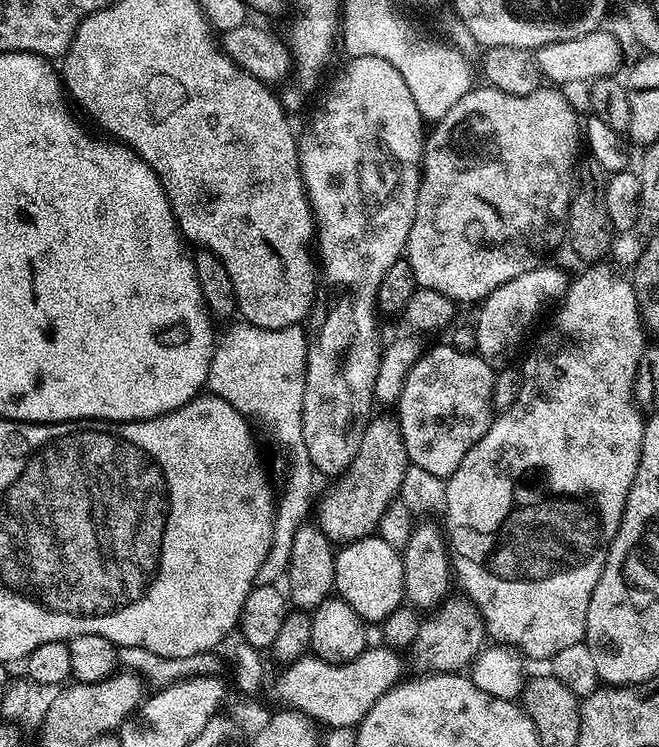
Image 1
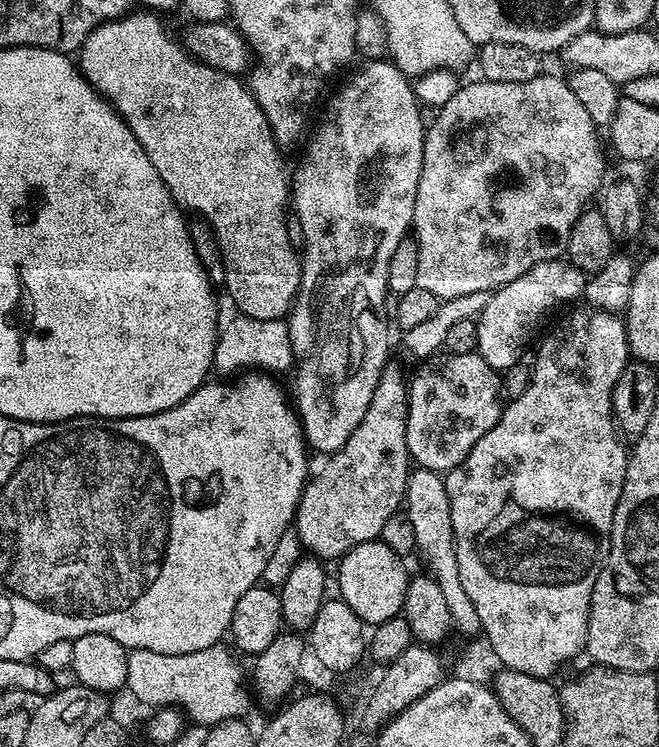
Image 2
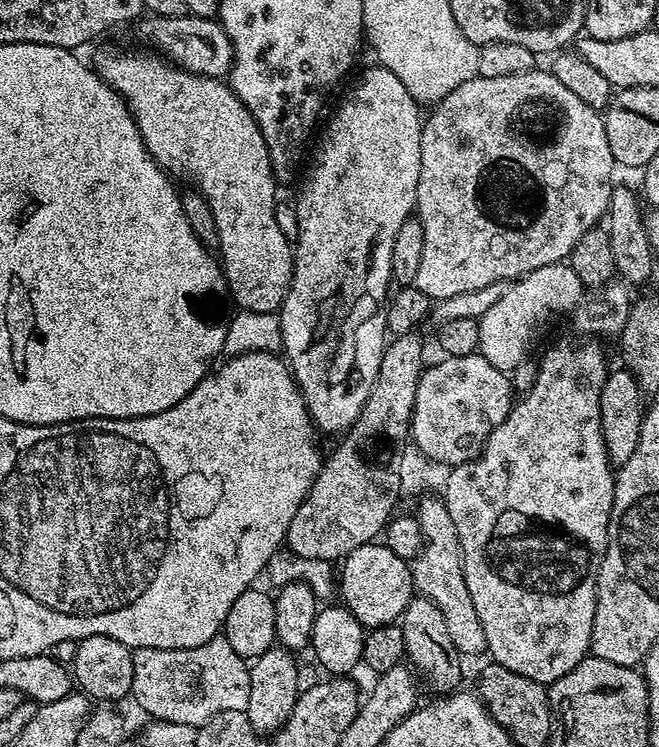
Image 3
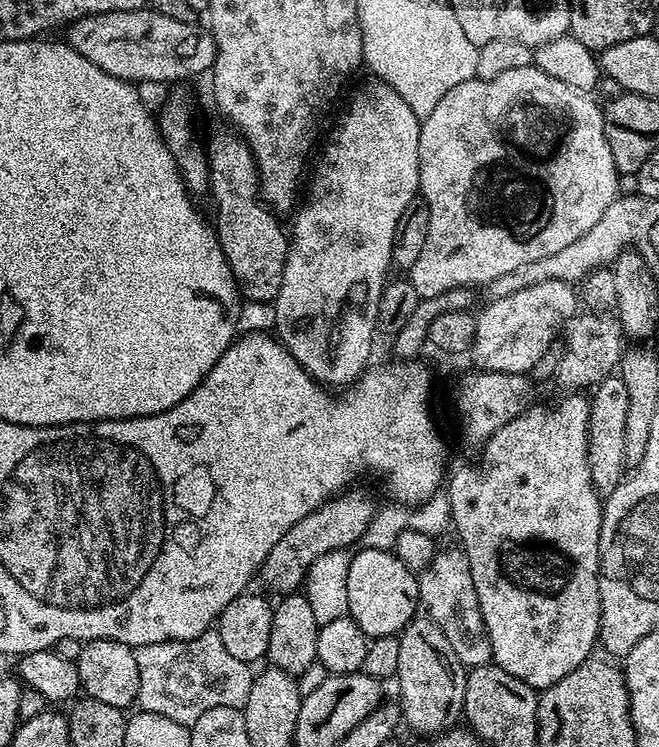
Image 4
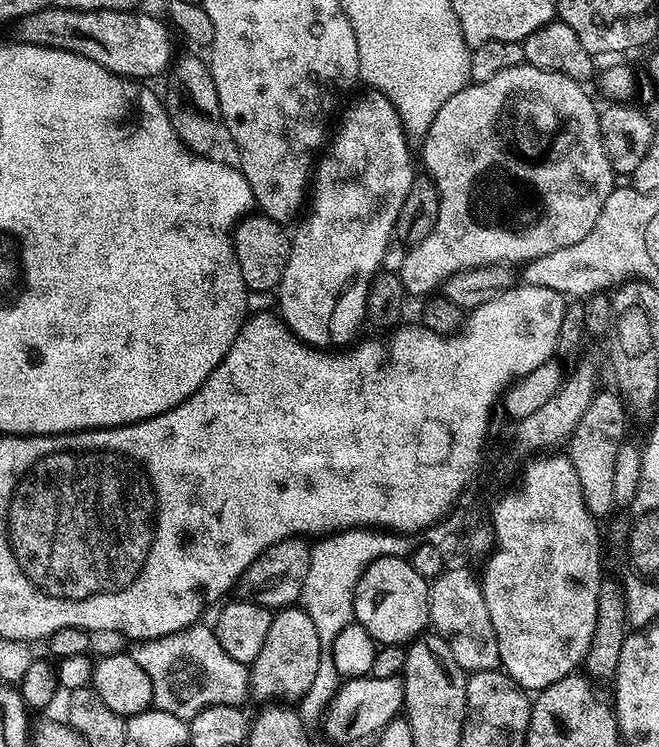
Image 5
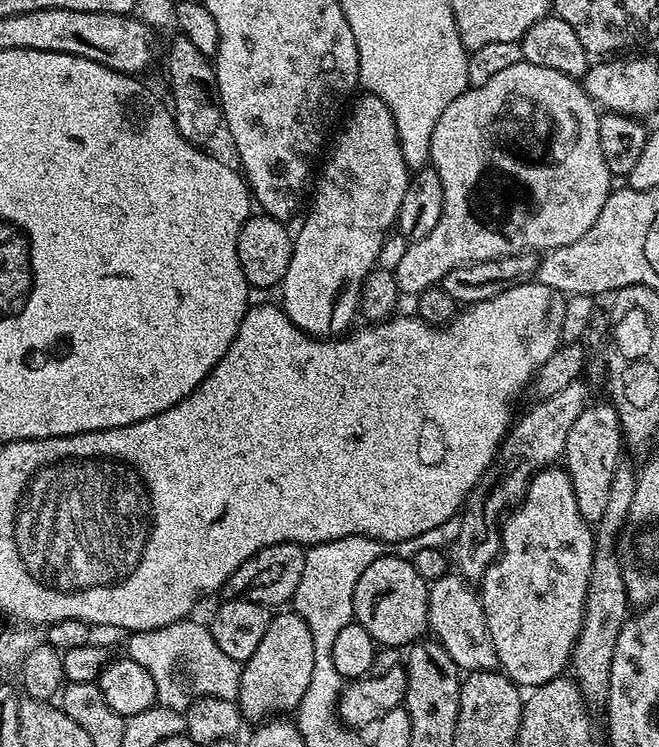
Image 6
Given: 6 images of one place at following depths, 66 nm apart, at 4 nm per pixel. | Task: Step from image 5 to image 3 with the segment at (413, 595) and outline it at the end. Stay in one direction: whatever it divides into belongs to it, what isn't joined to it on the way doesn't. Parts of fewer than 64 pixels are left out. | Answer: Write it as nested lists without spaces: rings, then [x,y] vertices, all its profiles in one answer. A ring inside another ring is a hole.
[[[382,542],[358,546],[345,556],[338,568],[338,596],[343,607],[350,609],[354,618],[365,629],[395,625],[403,616],[414,595],[412,570],[409,561],[398,558]]]

